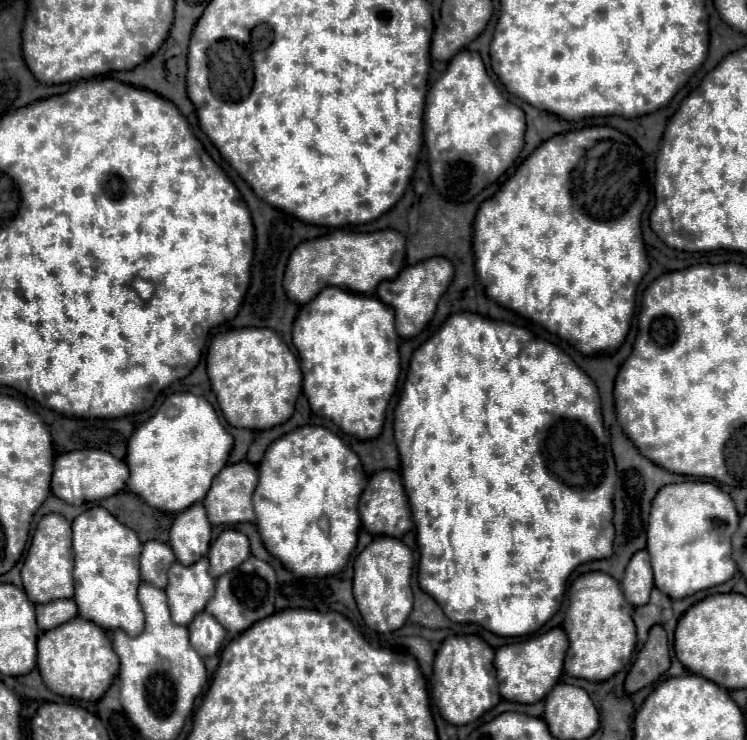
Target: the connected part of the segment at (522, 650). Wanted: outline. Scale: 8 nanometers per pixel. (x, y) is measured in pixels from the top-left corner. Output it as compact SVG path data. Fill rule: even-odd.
M552 628L546 634L498 648L494 666L496 666L502 698L518 704L540 702L548 694L548 690L552 690L552 686L558 682L562 674L566 650L568 650L568 638L562 628Z

